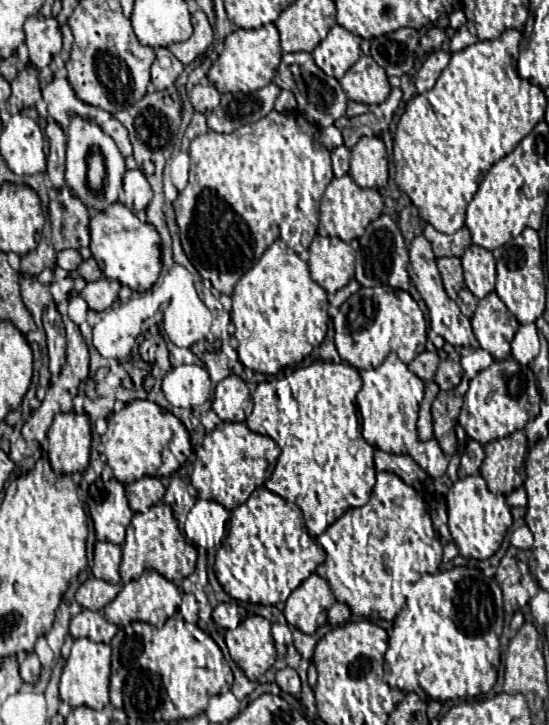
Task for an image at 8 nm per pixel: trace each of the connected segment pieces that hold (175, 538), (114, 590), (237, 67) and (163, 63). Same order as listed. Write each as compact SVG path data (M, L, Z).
M158 503L150 507L150 511L146 513L136 513L126 529L126 541L122 543L122 565L120 565L122 583L138 579L144 569L154 569L168 581L182 581L190 573L194 573L196 555L198 555L196 547L186 543L186 539L182 537L172 507L166 503Z
M88 579L80 589L76 591L76 601L90 611L102 611L104 605L108 605L120 591L120 585L112 585L100 579Z
M268 23L260 29L236 29L226 37L224 51L220 53L218 61L210 67L208 79L220 93L250 93L266 87L272 83L276 69L280 65L282 47L280 47L280 35L274 23Z
M160 47L154 53L156 53L156 59L152 63L152 85L158 91L164 91L170 85L174 85L174 81L182 73L184 65L170 53L170 49Z

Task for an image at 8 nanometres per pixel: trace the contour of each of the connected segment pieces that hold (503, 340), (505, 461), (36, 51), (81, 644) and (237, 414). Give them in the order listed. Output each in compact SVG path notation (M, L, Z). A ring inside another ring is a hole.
M494 291L478 301L478 307L472 315L472 327L480 347L494 359L510 357L510 343L520 323Z
M518 430L504 439L486 443L484 453L486 457L480 473L492 493L506 495L524 485L524 461L528 453L528 439L523 430Z
M36 15L24 23L24 33L32 67L48 67L52 57L62 49L62 33L58 21L54 17L46 19L42 15Z
M76 639L72 643L72 653L64 665L60 679L60 699L74 707L104 709L110 703L110 647L104 643L92 643L90 639Z
M230 375L228 379L222 379L216 385L212 409L222 421L244 423L252 413L252 399L244 379L238 375Z

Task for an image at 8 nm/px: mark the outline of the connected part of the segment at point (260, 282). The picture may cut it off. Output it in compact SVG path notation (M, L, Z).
M280 240L272 243L260 261L242 275L232 299L238 359L256 373L276 375L284 367L298 365L326 337L329 321L326 291L310 277L308 265Z

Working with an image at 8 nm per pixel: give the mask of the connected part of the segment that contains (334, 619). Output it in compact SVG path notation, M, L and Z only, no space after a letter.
M334 603L332 609L328 611L328 621L332 627L344 625L346 621L350 621L350 617L352 617L352 613L350 613L348 605L344 605L344 603Z

